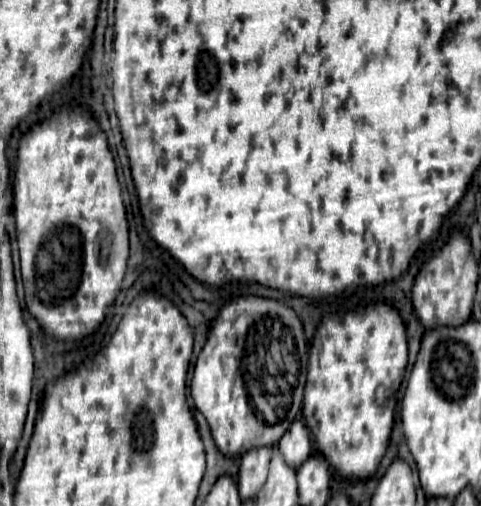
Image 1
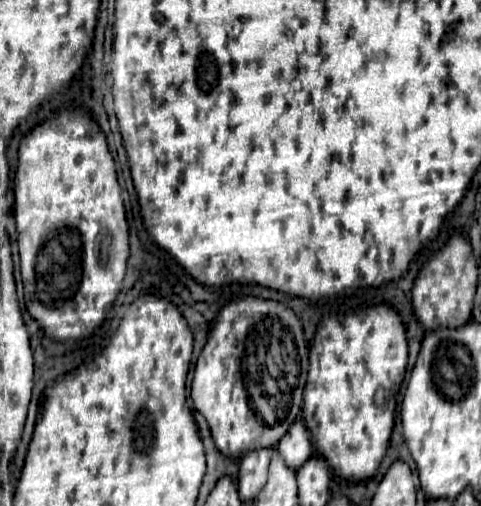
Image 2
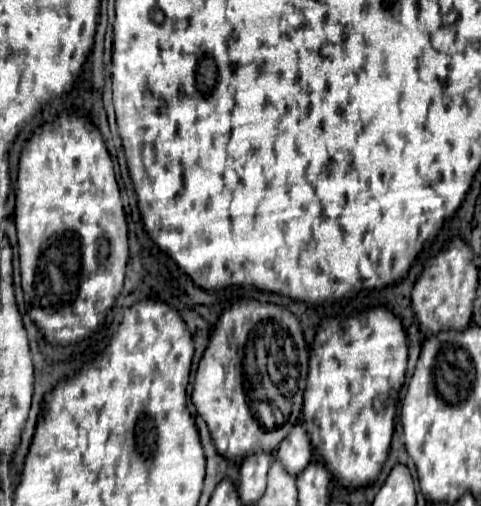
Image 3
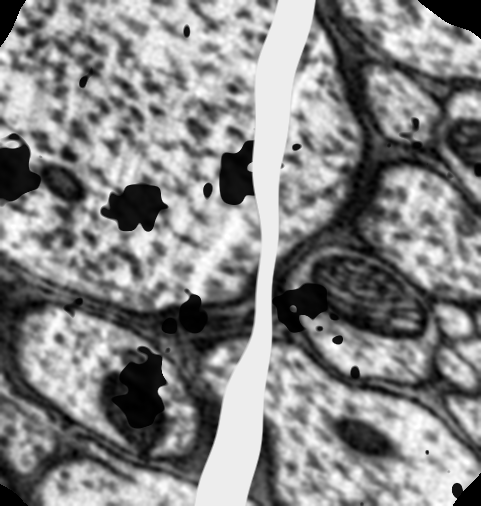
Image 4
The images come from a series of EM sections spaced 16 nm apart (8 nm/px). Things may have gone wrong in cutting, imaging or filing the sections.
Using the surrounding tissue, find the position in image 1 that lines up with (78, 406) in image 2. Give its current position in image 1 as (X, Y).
(78, 406)

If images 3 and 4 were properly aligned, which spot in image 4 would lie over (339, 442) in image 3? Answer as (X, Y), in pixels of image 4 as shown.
(471, 278)

